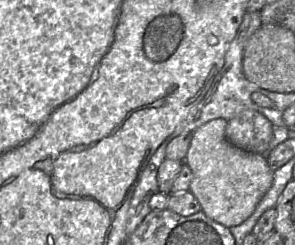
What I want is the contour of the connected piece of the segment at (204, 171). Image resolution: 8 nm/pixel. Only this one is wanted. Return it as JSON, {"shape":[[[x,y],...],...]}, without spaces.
{"shape":[[[217,118],[194,130],[184,163],[192,171],[189,191],[198,200],[204,214],[231,228],[243,223],[255,211],[259,201],[272,186],[274,170],[269,166],[266,155],[247,152],[230,144],[225,137],[226,125],[227,120]]]}

